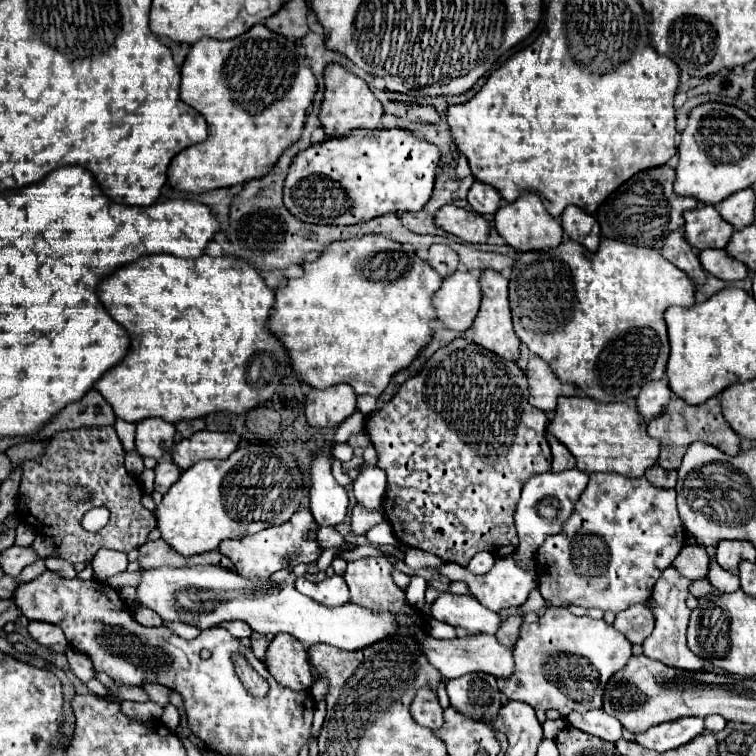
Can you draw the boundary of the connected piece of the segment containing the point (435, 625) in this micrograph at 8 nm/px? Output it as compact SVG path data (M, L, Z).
M431 620L431 622L429 622L429 634L431 634L433 638L439 638L439 640L453 640L453 638L457 638L455 628L449 628L447 624L437 622L437 620Z

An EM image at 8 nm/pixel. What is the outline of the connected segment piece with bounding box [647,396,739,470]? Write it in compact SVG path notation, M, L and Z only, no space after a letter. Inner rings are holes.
M673 398L667 406L667 410L659 416L655 416L653 420L649 420L647 424L647 434L651 438L657 438L661 442L661 456L659 456L659 466L663 468L679 468L681 458L687 450L687 446L695 440L703 440L715 448L719 448L725 454L737 454L739 452L739 436L737 432L727 424L727 420L723 418L721 412L721 404L719 398L709 398L705 404L699 406L691 406L681 398Z

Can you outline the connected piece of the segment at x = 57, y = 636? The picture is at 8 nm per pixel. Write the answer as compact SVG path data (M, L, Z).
M29 622L27 630L29 630L31 638L35 642L39 642L41 646L47 646L55 652L65 652L67 640L65 640L63 630L59 630L59 626L49 624L49 622Z

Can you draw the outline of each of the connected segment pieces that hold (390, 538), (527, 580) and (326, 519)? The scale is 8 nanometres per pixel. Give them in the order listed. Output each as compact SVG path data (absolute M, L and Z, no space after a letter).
M377 524L377 526L373 526L367 534L365 534L365 538L373 544L373 546L379 546L379 544L397 544L397 538L395 538L395 534L393 534L393 530L391 528L385 528L387 524Z
M513 556L499 558L499 560L495 562L495 566L493 566L487 574L483 574L483 576L475 576L475 574L472 574L466 568L453 562L446 563L439 568L439 571L451 581L461 580L467 582L471 594L473 594L483 606L487 606L487 608L493 610L493 612L497 612L497 610L501 610L501 608L507 608L507 606L521 606L521 604L527 600L527 596L531 594L531 590L535 590L535 572L523 570L523 568L513 560Z
M335 444L329 454L317 454L311 462L311 492L309 508L319 526L339 526L345 520L349 496L331 474L331 460L351 460L353 450L349 444Z

